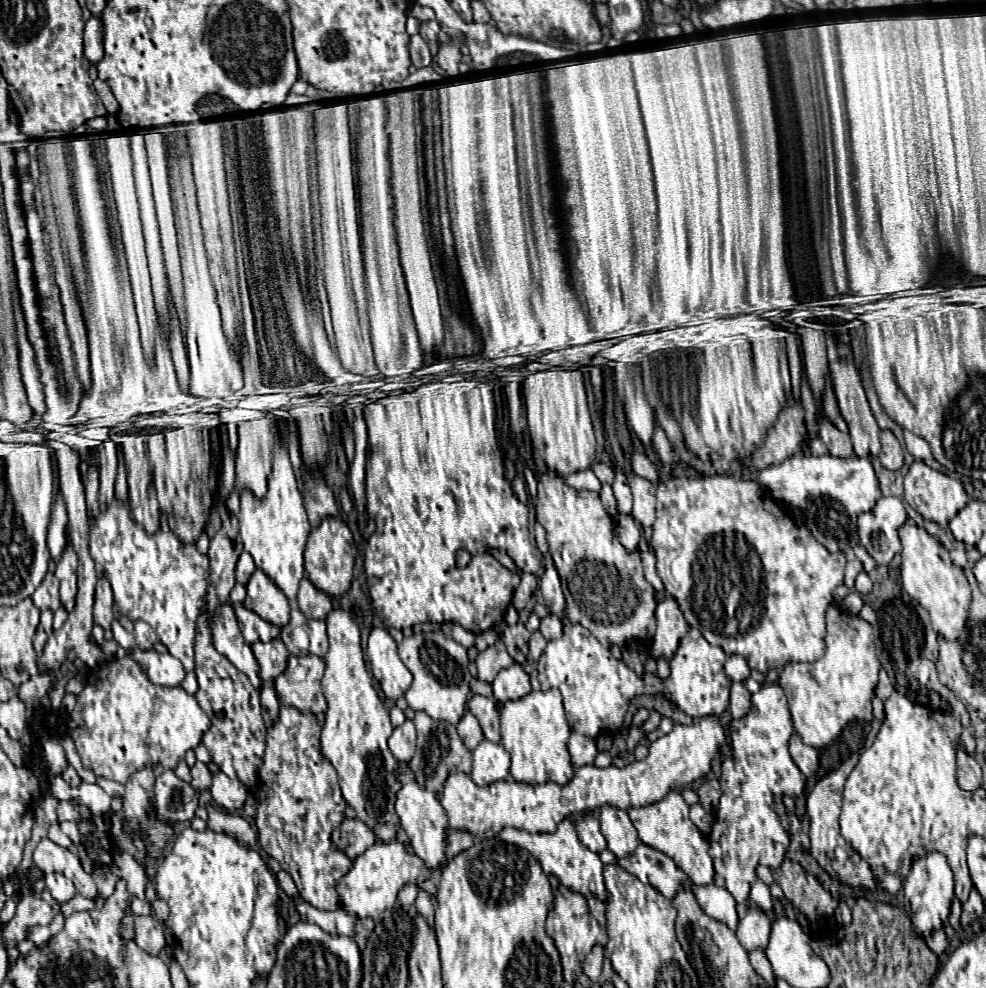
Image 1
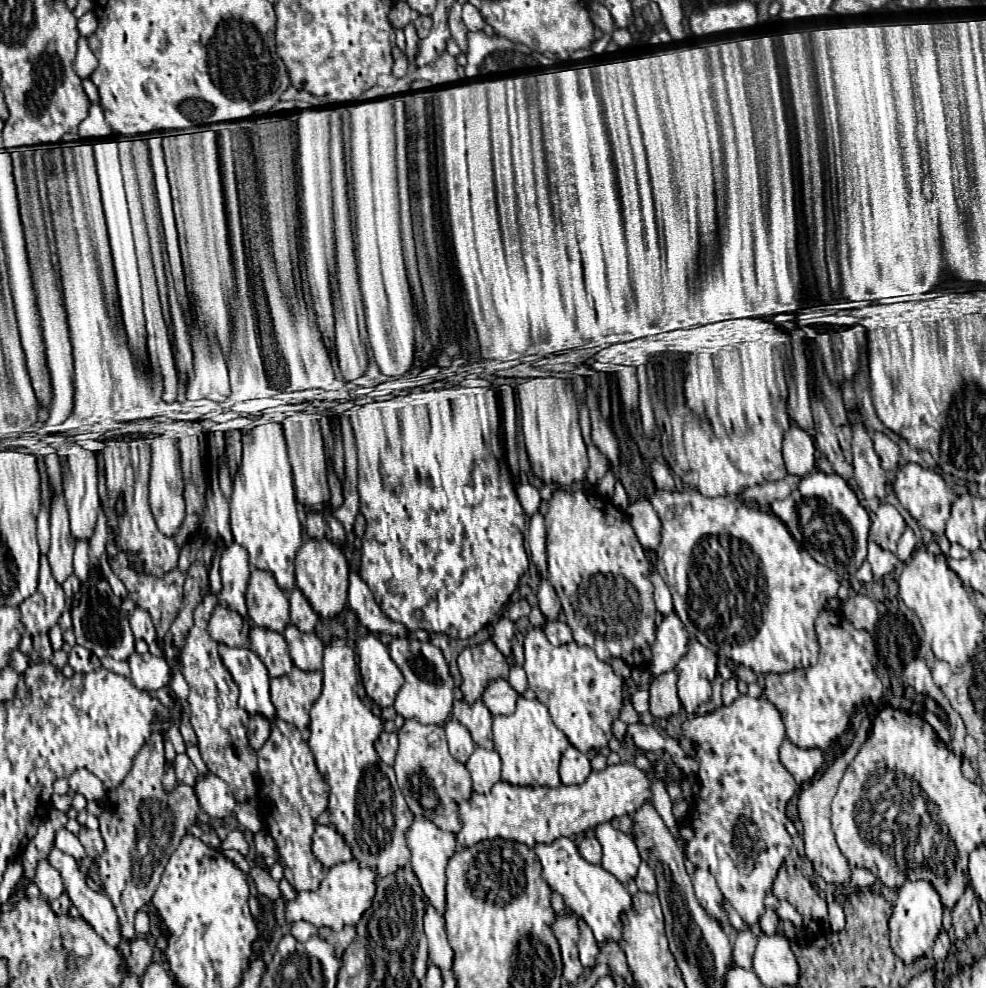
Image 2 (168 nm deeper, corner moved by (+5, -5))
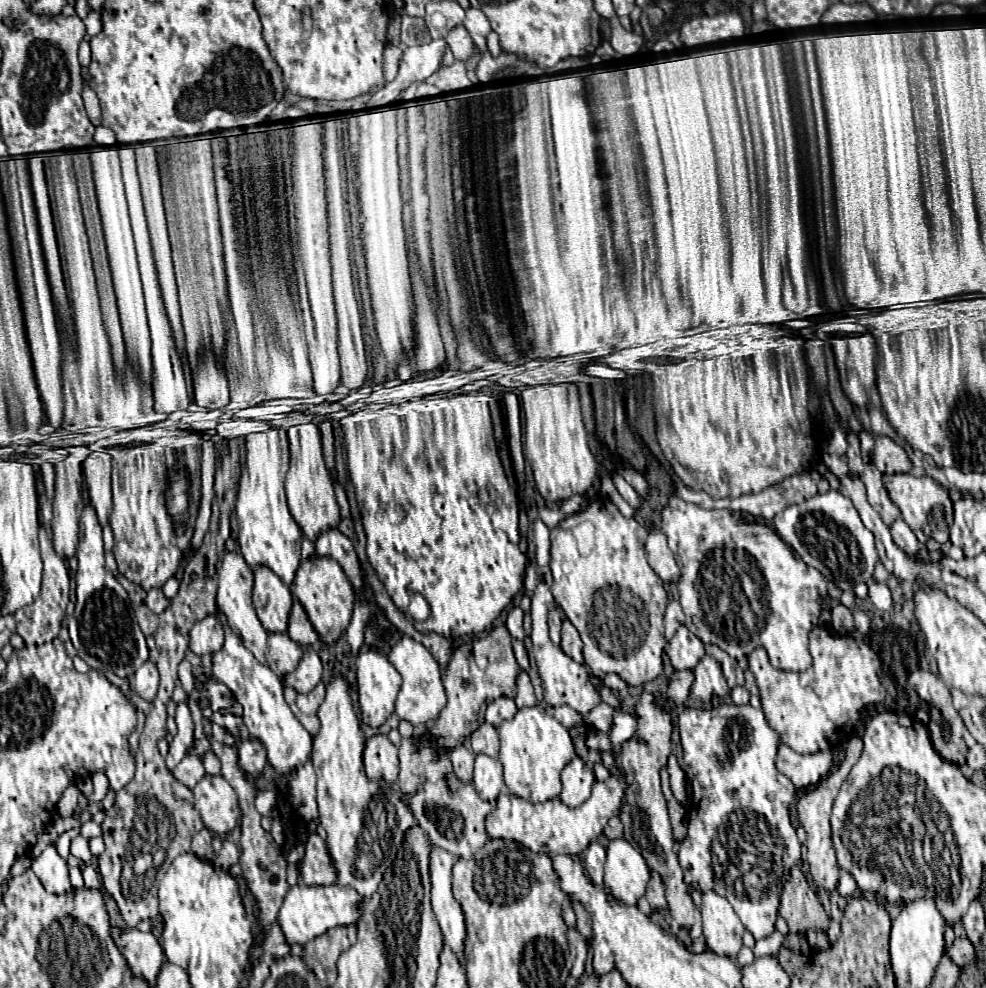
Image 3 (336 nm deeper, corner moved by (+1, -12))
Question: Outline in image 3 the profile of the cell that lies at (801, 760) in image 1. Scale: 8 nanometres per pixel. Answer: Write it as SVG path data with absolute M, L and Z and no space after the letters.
M788 745L778 747L776 767L780 773L784 773L796 789L816 785L822 781L832 765L832 753L830 751L818 751L812 755L800 755L792 751Z

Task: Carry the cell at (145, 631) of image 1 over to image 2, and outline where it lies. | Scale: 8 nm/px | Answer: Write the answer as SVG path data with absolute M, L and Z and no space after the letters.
M138 606L134 608L134 612L130 614L130 626L132 626L132 632L136 634L136 638L146 640L148 644L156 640L154 622L152 622L150 614L144 608L138 608Z

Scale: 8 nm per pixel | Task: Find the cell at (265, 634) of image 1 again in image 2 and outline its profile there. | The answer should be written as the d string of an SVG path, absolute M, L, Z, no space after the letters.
M216 606L208 620L208 634L212 640L228 644L228 646L246 646L246 638L240 634L242 618L232 614L232 610L224 606Z

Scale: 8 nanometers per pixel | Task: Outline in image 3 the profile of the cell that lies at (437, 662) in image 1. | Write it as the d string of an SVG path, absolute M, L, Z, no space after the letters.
M402 637L388 653L388 659L396 667L396 671L402 675L402 689L396 699L396 715L400 719L406 719L414 727L434 721L446 705L446 691L442 683L442 671L438 663L434 661L432 653L422 643L410 637Z

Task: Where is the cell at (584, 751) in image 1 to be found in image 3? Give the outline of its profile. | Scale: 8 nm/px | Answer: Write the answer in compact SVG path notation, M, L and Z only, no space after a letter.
M574 757L562 771L562 793L560 799L568 807L578 807L590 797L594 785L594 773L580 757Z

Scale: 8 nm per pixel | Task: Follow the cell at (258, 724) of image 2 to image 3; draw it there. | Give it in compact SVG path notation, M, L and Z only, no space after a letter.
M258 739L242 741L238 747L238 765L246 773L250 773L250 777L258 777L266 765L266 749L262 741Z

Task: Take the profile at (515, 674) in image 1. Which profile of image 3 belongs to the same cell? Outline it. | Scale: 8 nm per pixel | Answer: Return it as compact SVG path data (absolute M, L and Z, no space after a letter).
M498 697L494 701L488 703L488 709L486 709L486 721L494 727L498 727L502 721L506 719L512 719L516 715L516 703L514 699L510 697Z

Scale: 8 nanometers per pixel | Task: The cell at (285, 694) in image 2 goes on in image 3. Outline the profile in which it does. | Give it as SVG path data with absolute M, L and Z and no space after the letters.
M324 683L316 685L310 693L296 693L292 687L284 687L284 699L290 705L292 713L296 715L296 719L302 723L302 727L310 735L316 735L320 729L316 711L324 701Z

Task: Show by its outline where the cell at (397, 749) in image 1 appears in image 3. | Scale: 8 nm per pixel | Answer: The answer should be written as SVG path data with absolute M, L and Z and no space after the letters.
M386 735L366 739L364 767L370 779L384 779L394 783L398 777L398 749Z

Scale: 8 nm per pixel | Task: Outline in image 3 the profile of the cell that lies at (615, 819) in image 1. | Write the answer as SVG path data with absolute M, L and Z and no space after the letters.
M612 839L606 847L606 853L604 885L608 885L608 891L616 899L636 905L650 879L646 861L626 839Z

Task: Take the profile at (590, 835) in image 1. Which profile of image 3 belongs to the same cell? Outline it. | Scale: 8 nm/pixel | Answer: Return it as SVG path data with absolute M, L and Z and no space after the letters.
M590 843L590 847L584 853L584 869L590 875L590 879L594 883L602 883L604 877L604 859L606 859L606 851L600 843Z

